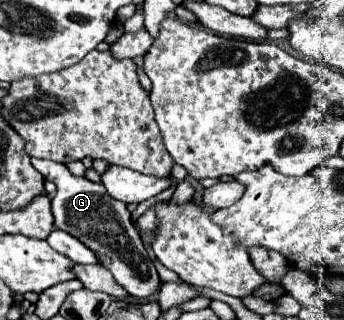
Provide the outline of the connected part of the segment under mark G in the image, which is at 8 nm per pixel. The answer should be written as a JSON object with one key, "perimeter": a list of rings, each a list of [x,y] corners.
{"perimeter":[[[31,158],[31,164],[35,170],[43,174],[45,180],[51,180],[57,186],[57,192],[51,202],[55,226],[59,230],[69,232],[85,246],[89,246],[97,254],[99,264],[111,270],[115,280],[129,294],[139,298],[151,296],[159,286],[159,274],[143,246],[139,230],[131,220],[131,212],[127,210],[127,204],[111,198],[105,186],[91,182],[85,176],[73,176],[65,164],[53,160],[41,160],[41,158]]]}

